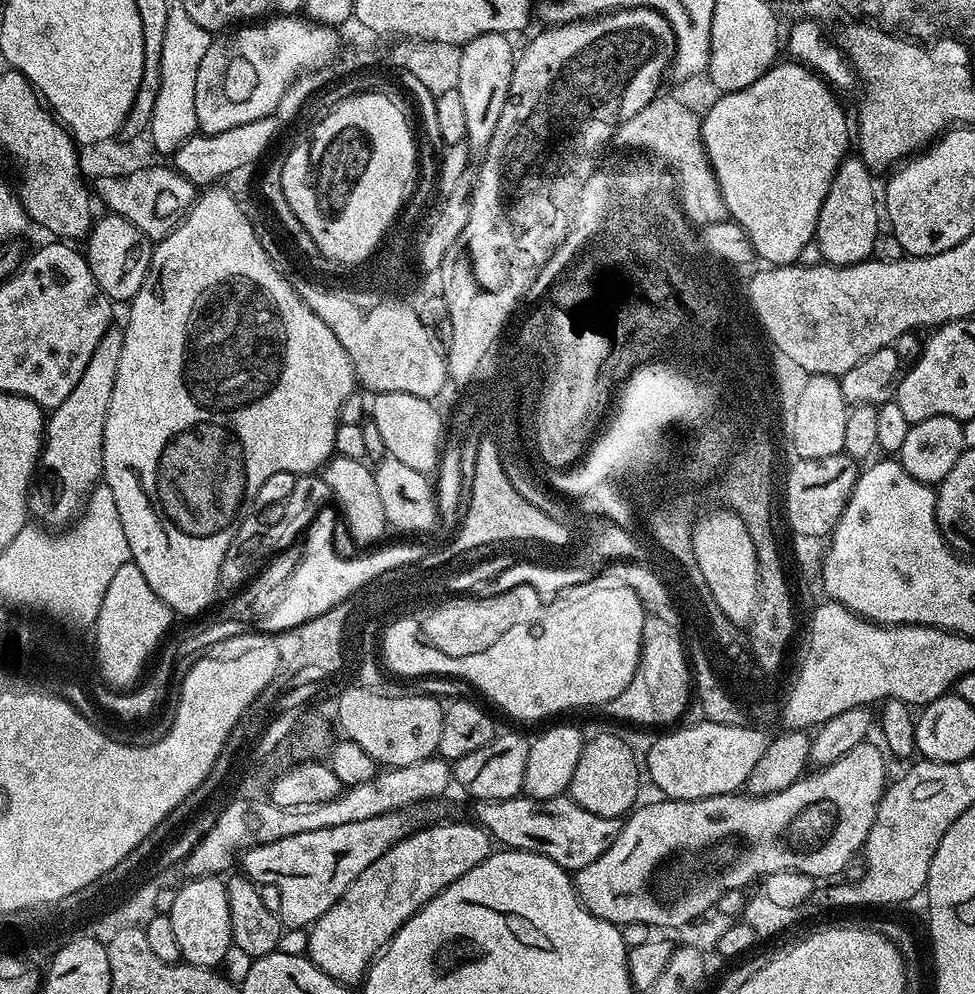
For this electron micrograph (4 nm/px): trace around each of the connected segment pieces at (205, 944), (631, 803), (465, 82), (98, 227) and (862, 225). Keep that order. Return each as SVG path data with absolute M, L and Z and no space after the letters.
M197 876L189 884L176 888L171 918L178 938L180 955L189 964L215 969L223 965L226 950L233 947L232 907L228 904L228 890L220 876Z
M600 732L585 743L578 766L574 766L574 778L567 795L575 804L582 806L582 810L590 810L590 814L598 814L602 818L620 818L637 807L640 776L642 780L642 768L636 765L631 746L612 732Z
M487 32L474 37L461 47L457 88L462 106L465 107L467 130L465 140L471 153L476 156L483 155L489 144L509 94L516 57L516 49L514 50L509 40L511 39L505 33Z
M104 214L93 223L86 237L86 259L100 289L113 302L131 301L138 294L152 261L153 241L124 217Z
M856 154L849 155L836 168L832 185L818 214L814 237L827 263L837 266L861 264L863 260L872 256L874 242L882 228L882 216L878 211L878 192L877 189L876 192L872 189L872 179L872 170L868 169Z

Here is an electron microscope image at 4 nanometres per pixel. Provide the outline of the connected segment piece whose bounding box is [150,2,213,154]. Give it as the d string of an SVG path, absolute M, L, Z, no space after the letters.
M183 3L168 5L166 34L161 54L161 86L158 87L157 101L154 102L150 135L157 153L173 154L191 136L197 135L195 116L195 82L198 68L213 37L190 14L186 14Z

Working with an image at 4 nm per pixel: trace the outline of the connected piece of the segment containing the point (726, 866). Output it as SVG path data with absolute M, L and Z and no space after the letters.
M863 742L856 748L846 753L844 757L838 758L836 762L821 767L819 770L812 770L803 778L795 780L790 786L786 786L786 790L781 792L772 792L769 796L753 796L751 794L733 794L731 796L711 796L710 798L702 798L701 800L670 800L667 798L656 798L653 804L641 803L623 821L618 838L610 846L610 850L606 850L606 854L602 854L598 858L594 858L594 862L590 862L590 866L579 869L575 873L574 883L576 885L576 893L580 895L580 900L587 908L598 918L602 918L606 922L623 926L625 924L647 924L653 929L656 928L680 928L683 924L688 924L691 920L699 918L703 912L708 912L717 907L720 899L724 897L730 890L735 888L747 889L751 880L756 882L763 881L765 876L774 874L775 872L785 872L786 870L794 870L801 872L813 878L821 878L820 876L836 876L848 863L852 860L852 855L859 853L864 846L864 840L870 834L870 826L876 817L876 811L880 805L880 799L884 797L886 787L886 779L888 768L884 765L885 753L875 748L871 742Z

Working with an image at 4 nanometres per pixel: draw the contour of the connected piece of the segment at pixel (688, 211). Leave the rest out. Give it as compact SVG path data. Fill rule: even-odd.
M657 95L634 118L620 124L616 131L615 143L624 148L633 148L636 152L649 152L661 165L672 168L676 176L679 207L683 215L695 221L707 221L717 224L729 219L728 207L722 198L720 184L716 180L716 172L710 166L708 155L700 133L701 117L696 116L692 108L687 108L680 100L672 96Z

